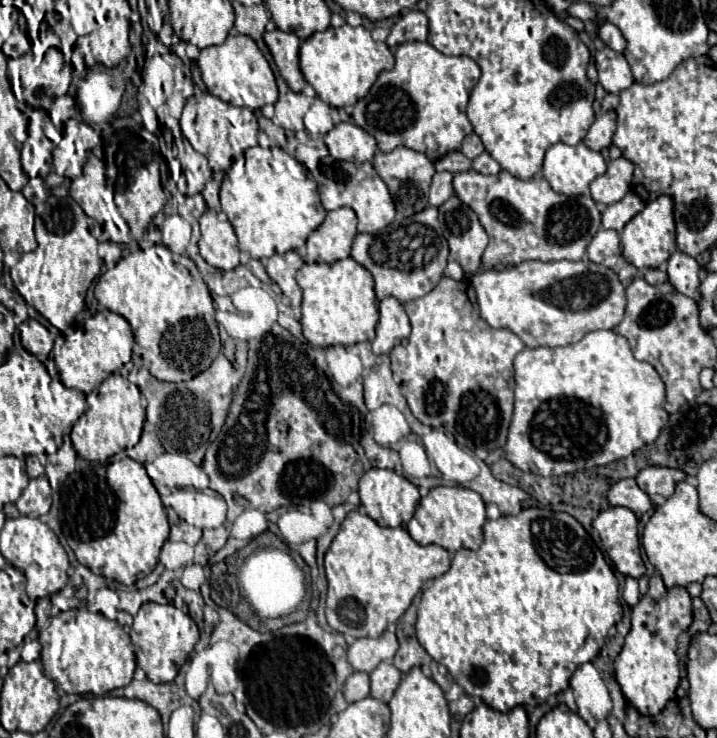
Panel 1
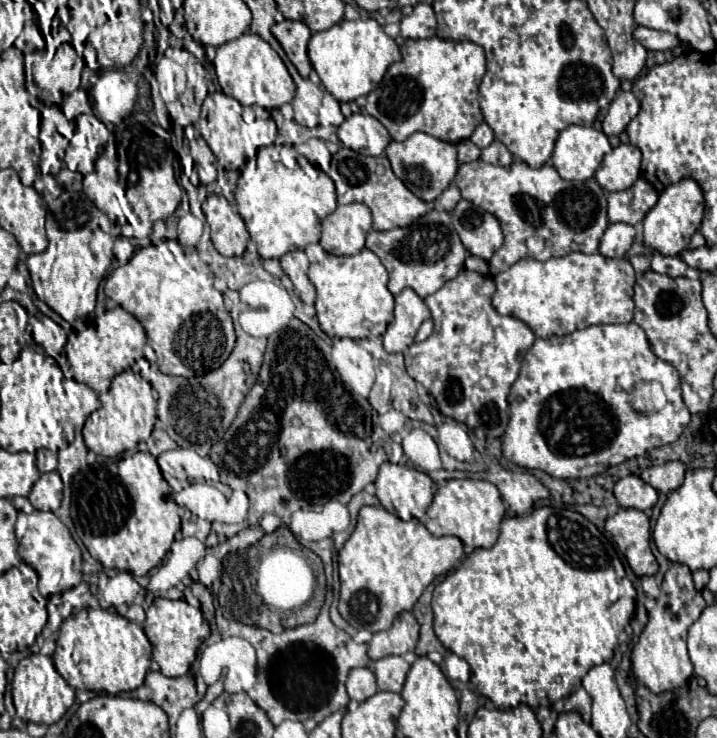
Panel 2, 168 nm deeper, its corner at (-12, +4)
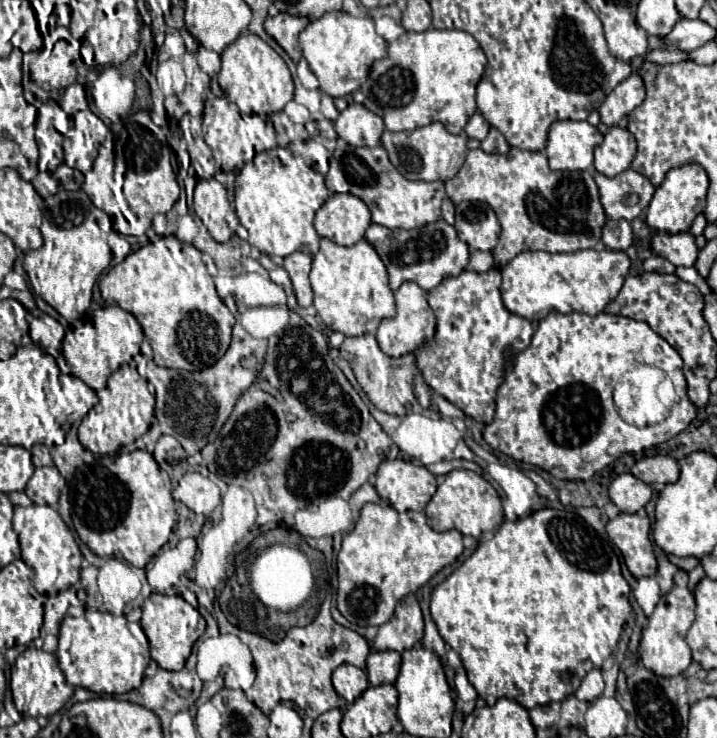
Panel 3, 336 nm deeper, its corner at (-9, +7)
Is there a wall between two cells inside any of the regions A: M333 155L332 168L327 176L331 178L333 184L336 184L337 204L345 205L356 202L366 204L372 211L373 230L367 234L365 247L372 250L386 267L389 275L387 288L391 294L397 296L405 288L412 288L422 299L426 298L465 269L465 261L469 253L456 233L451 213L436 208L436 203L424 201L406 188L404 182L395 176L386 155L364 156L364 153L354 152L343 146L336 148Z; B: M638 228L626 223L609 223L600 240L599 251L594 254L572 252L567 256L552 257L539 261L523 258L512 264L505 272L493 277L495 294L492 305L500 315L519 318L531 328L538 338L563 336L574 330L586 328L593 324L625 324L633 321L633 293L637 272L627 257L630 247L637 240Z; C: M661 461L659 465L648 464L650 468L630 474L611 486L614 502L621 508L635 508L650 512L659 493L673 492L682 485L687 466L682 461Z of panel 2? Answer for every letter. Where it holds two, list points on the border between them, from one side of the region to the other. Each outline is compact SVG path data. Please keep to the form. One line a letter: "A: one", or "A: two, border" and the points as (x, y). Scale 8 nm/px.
A: two, border (435, 208), (432, 208), (409, 225), (397, 226), (387, 230), (373, 229)
B: two, border (598, 251), (607, 257), (626, 257)
C: two, border (638, 473), (643, 481), (649, 483), (659, 492)

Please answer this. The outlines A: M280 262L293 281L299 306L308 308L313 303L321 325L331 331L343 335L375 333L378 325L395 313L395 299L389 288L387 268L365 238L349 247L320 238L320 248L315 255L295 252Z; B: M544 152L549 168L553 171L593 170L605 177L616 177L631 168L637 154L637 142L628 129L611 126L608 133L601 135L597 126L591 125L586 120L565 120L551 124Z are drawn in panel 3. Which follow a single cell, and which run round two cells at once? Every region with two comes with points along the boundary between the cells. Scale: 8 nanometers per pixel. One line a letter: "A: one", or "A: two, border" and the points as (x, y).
A: two, border (312, 256), (308, 278), (312, 289), (313, 302)
B: two, border (604, 135), (601, 143), (593, 150), (593, 162), (591, 165), (593, 169)

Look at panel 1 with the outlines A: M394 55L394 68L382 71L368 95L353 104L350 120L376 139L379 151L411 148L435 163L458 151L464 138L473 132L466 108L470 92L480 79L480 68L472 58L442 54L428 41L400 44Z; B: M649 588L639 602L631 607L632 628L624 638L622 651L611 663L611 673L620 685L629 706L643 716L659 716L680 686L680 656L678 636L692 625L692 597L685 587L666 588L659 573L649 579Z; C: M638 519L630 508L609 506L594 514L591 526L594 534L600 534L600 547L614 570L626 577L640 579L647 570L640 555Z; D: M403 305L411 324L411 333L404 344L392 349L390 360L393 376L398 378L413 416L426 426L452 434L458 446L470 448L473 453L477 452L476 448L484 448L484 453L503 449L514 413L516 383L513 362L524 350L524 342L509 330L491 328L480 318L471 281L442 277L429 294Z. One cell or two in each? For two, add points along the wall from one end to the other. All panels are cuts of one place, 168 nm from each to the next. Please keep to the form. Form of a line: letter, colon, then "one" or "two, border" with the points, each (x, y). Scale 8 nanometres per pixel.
A: one
B: one
C: one
D: one

